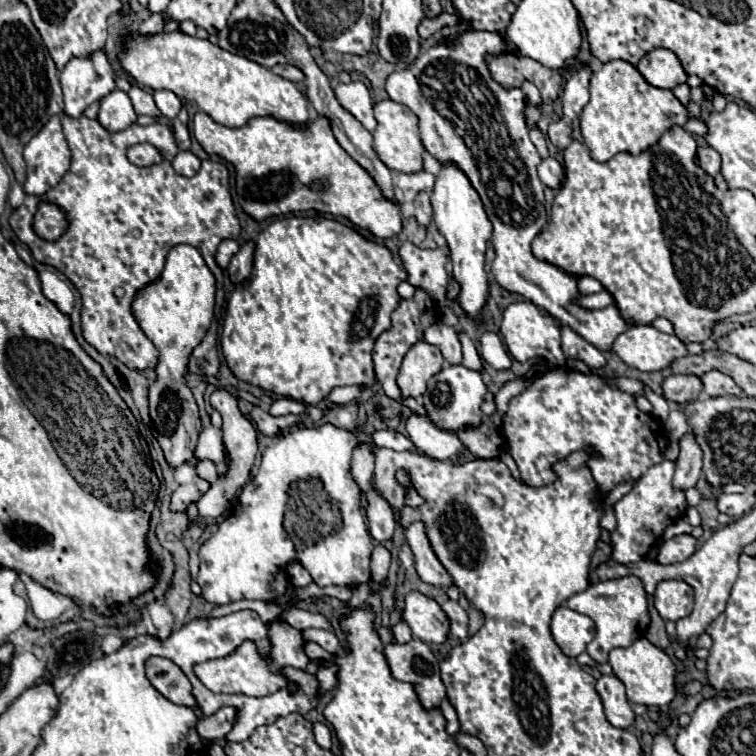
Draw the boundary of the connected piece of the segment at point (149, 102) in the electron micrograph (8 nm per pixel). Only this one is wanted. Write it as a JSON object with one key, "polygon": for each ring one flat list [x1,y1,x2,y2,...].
{"polygon":[[131,88,129,90,129,98,131,98,133,108,135,108,137,114,147,114,147,116,153,116,153,118,161,116,159,108,155,106,155,100,153,100,151,92,145,92,141,88]]}

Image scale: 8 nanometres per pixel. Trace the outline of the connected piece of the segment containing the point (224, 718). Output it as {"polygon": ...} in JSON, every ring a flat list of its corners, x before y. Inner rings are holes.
{"polygon":[[221,708,217,714,211,714,211,716,199,714,197,716,197,734,209,742,225,738,225,734,233,726,235,712,237,710,233,710,233,708]]}

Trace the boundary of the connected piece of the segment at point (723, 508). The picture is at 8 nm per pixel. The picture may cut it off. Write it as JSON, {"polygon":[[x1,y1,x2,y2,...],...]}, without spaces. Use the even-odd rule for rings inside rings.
{"polygon":[[721,494,717,498,719,502,719,512,729,514,729,516,743,516,749,512,755,504,755,494]]}

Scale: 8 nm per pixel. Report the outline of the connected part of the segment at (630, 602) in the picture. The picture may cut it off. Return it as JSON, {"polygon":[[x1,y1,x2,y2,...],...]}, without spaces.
{"polygon":[[625,576,617,582,599,582,595,586,589,586,579,594,579,600,575,600,575,594,565,602,575,612,587,614,595,622,595,638,587,644,587,654,603,664,607,662,607,654,617,646,629,646,637,638,645,636,647,624,649,624,649,610,647,610,647,594,639,578]]}

